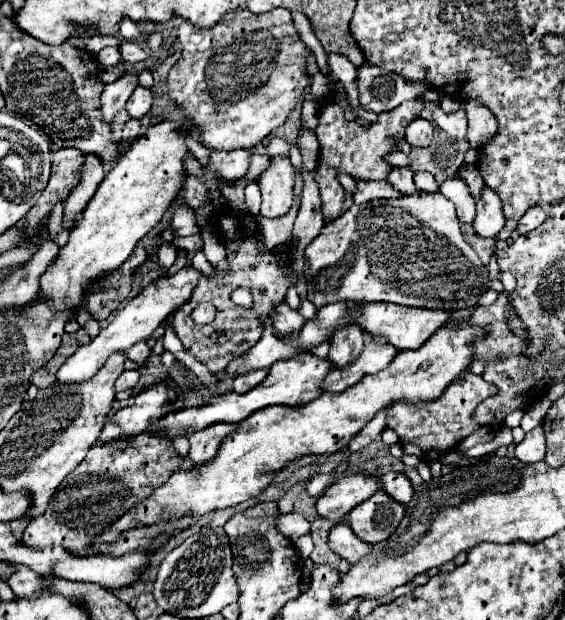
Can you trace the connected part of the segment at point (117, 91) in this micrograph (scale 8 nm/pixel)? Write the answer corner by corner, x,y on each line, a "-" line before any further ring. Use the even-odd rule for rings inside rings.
128,71
128,75
124,75
122,79
114,81
114,83
108,83
104,93
102,93
102,113
104,113
104,119
110,123
114,113
118,113
128,97
132,95
132,89
136,89
138,85
138,73
134,71

